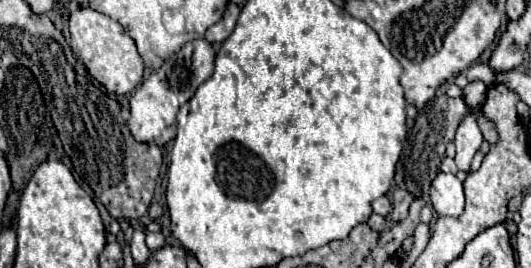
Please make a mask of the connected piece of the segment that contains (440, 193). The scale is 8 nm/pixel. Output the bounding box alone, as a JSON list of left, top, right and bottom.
[431,173,465,217]

